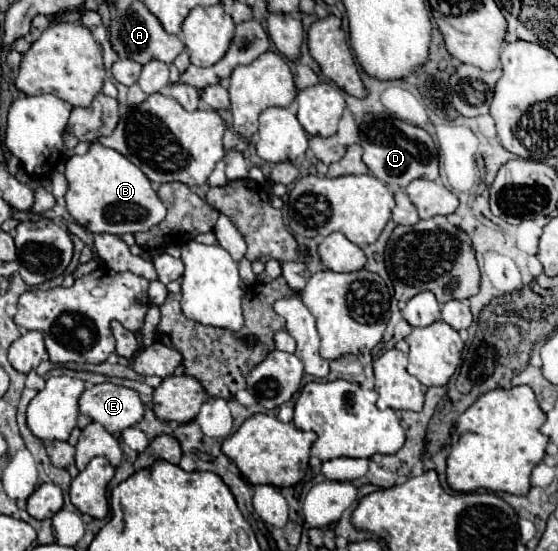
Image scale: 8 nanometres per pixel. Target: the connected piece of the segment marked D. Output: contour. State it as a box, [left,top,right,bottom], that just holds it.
[359,114,439,186]

